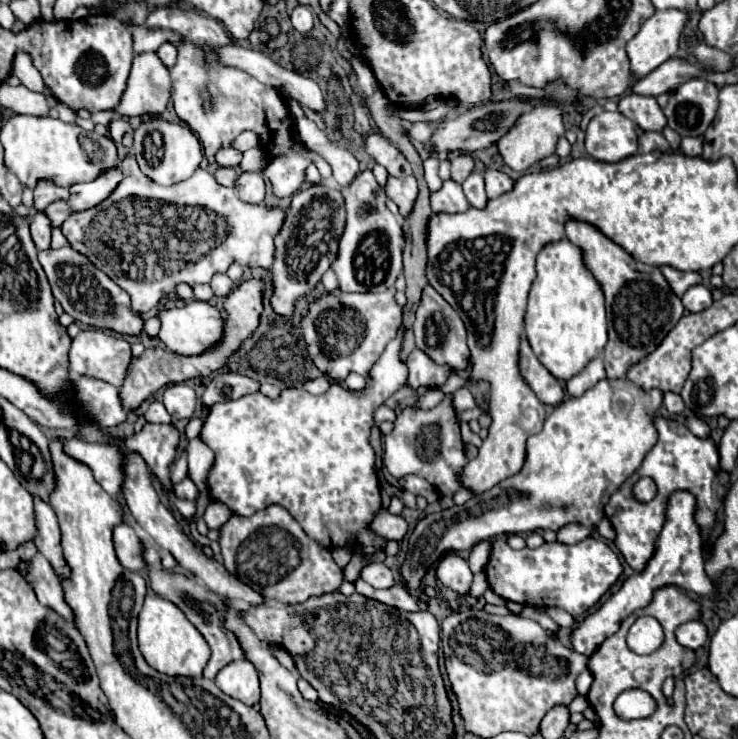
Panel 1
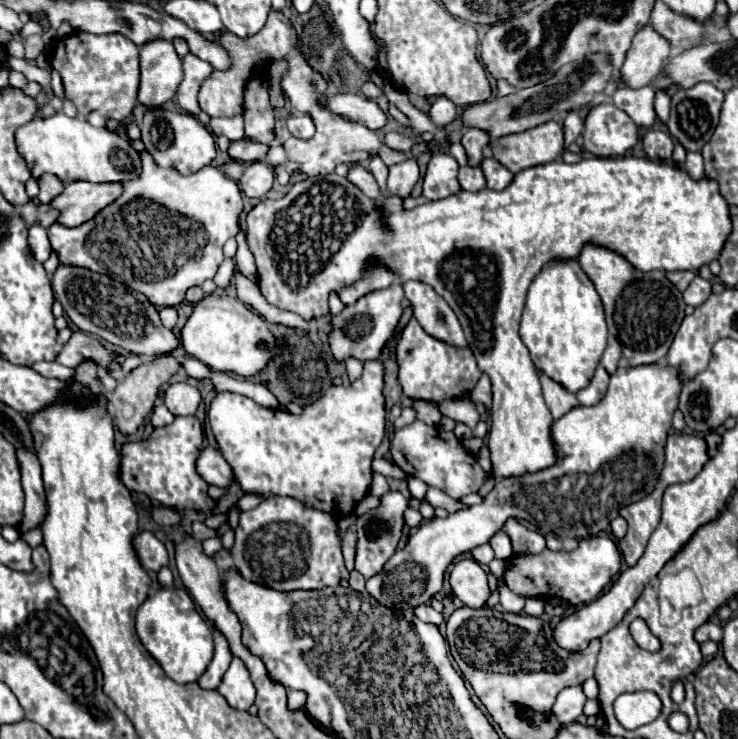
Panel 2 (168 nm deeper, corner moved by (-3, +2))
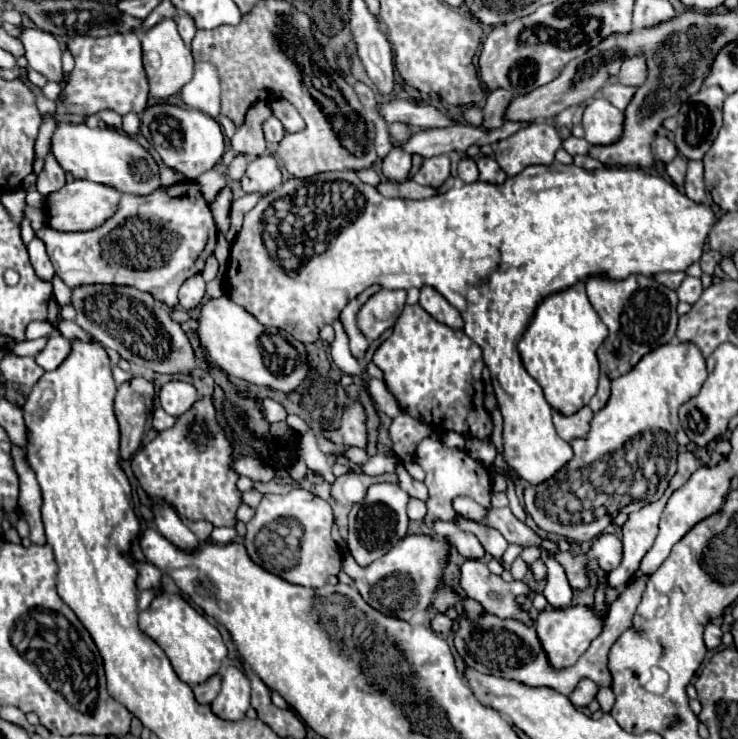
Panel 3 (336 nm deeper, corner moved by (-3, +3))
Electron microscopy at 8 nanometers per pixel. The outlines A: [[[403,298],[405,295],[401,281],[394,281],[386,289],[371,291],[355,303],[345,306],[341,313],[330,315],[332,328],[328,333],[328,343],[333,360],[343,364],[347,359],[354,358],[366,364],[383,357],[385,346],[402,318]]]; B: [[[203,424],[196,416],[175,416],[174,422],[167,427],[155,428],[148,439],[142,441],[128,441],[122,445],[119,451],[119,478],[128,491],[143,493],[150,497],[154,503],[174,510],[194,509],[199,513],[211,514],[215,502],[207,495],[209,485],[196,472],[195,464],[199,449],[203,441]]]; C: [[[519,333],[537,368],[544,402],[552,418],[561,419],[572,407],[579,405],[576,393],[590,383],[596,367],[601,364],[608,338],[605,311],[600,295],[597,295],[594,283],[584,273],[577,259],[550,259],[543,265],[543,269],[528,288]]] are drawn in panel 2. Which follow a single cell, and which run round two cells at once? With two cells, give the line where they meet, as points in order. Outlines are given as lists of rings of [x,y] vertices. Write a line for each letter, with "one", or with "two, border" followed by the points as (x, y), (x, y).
A: one
B: one
C: two, border (537, 370), (541, 370), (575, 394)

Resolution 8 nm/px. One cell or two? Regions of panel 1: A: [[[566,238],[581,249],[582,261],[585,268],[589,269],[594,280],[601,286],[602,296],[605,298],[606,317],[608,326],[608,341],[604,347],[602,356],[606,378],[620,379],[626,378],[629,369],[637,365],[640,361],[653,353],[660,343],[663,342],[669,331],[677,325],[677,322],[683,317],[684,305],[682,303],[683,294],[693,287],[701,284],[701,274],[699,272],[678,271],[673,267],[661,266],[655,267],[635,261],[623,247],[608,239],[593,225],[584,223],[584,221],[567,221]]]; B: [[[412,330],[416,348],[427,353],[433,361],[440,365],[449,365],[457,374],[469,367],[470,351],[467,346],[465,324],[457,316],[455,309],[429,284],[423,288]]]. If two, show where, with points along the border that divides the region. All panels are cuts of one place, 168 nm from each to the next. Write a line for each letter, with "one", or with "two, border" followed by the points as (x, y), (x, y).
A: two, border (660, 268), (660, 272), (669, 287), (679, 297)
B: one

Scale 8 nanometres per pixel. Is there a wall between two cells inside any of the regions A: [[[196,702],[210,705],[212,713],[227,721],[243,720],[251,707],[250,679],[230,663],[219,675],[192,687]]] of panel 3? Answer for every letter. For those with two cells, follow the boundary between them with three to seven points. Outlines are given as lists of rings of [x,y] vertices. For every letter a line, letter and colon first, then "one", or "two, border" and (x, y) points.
A: two, border (220, 674), (219, 691), (210, 704)

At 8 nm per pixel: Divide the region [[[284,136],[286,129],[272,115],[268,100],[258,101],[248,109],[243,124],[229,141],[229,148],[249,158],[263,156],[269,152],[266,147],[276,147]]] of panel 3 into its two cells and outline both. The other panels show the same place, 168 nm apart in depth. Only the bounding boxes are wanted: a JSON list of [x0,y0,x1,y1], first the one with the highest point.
[[229,100,272,158],[263,115,286,147]]

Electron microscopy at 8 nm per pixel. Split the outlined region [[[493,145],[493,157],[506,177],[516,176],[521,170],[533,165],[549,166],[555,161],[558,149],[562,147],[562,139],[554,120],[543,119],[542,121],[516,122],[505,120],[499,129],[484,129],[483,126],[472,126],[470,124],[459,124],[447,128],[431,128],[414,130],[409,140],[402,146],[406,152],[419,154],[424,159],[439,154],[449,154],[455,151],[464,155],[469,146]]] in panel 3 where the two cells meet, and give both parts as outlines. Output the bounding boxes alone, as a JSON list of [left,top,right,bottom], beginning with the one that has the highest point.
[[493,119,562,177],[402,120,532,159]]

